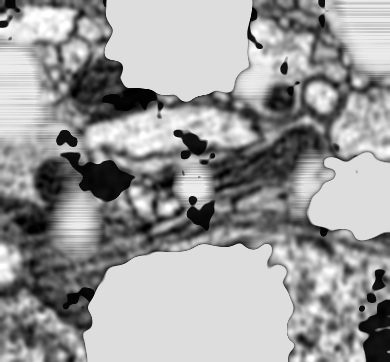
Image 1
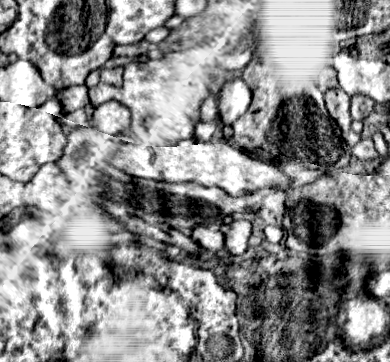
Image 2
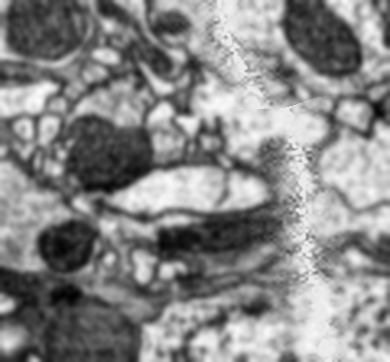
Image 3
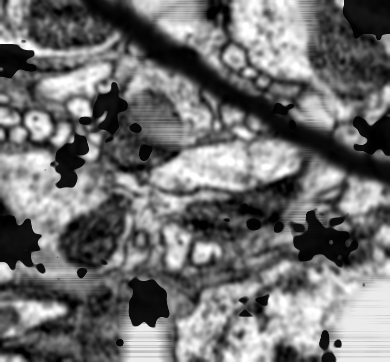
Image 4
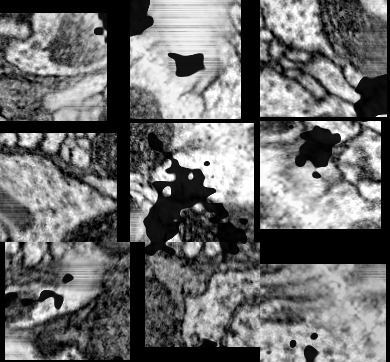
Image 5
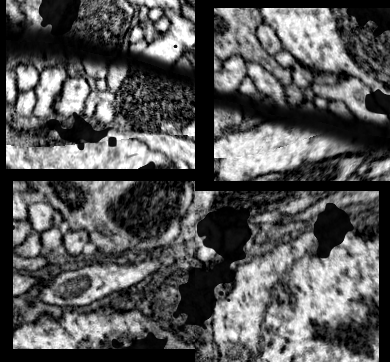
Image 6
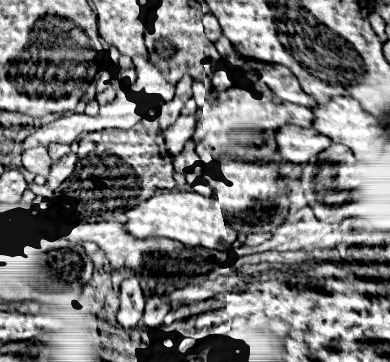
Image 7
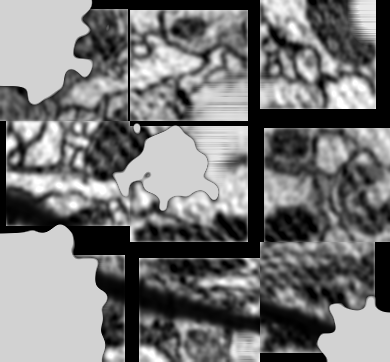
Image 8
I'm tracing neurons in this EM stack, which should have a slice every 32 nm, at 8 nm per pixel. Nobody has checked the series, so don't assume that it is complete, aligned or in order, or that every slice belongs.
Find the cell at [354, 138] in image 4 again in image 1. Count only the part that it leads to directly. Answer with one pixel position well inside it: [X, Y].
[358, 81]

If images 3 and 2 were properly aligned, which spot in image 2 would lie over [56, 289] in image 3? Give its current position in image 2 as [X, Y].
[323, 265]

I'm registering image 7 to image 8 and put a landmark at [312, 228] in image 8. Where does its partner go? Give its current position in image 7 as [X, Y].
[282, 214]

